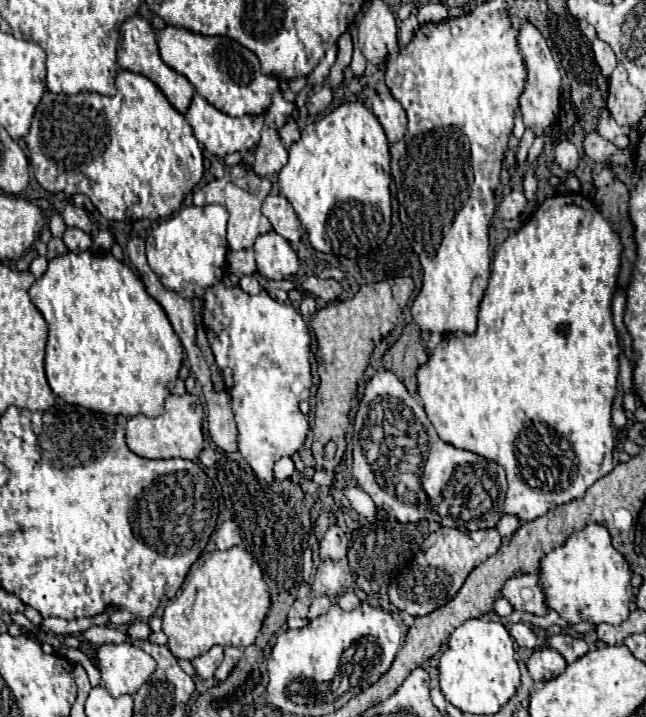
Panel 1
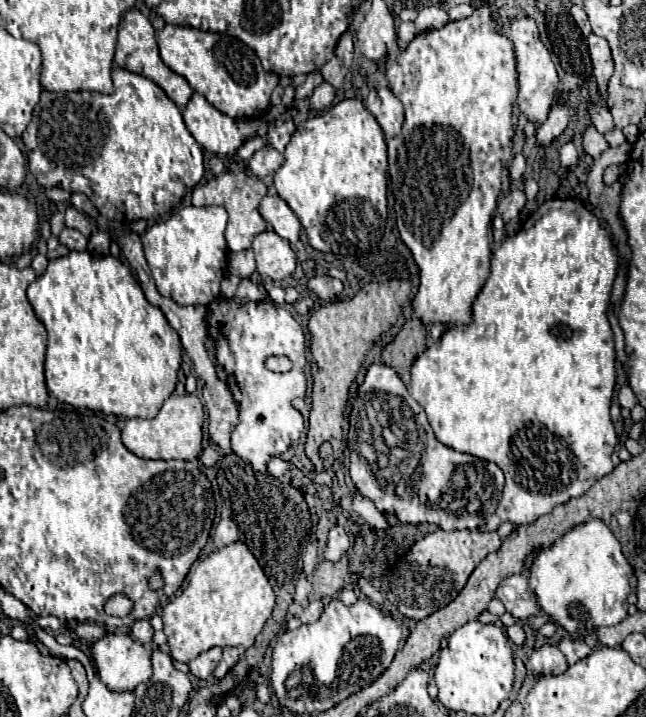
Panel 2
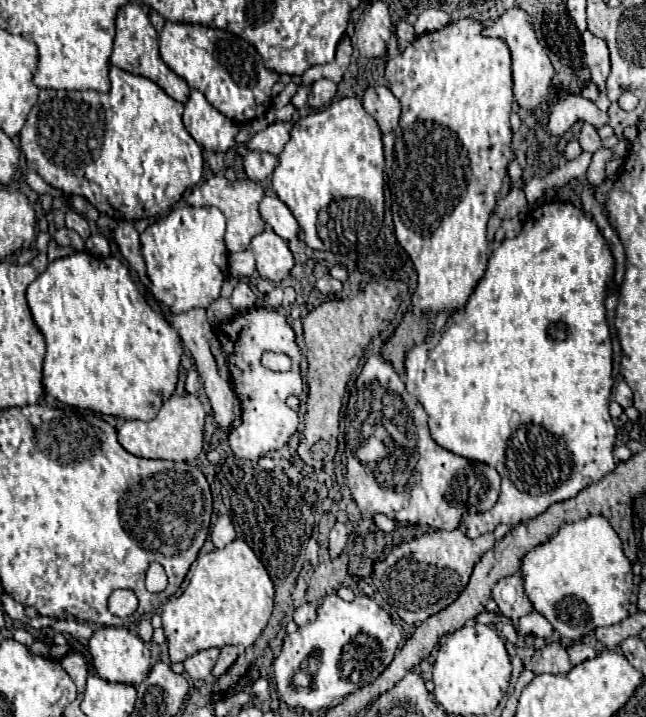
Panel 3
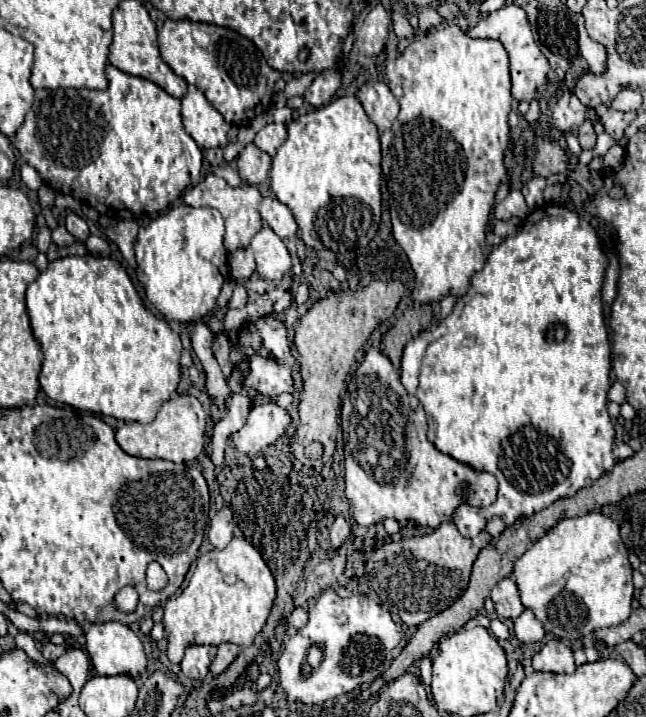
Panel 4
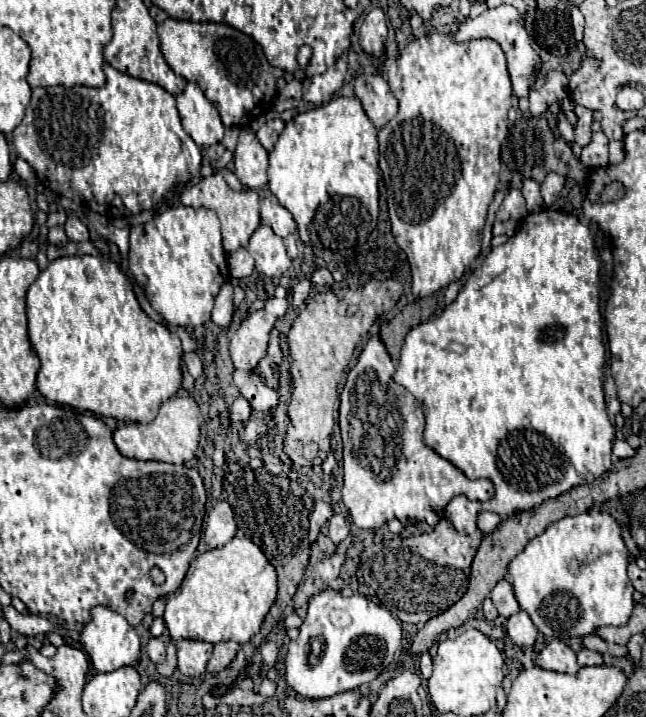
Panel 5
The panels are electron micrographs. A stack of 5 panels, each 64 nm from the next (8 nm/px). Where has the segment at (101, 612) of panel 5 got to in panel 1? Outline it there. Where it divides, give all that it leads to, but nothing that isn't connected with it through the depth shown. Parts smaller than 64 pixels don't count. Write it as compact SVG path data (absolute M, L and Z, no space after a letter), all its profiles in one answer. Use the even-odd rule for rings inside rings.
M122 642L102 644L98 648L98 668L102 672L102 684L110 696L136 694L138 688L152 676L156 662L144 650Z

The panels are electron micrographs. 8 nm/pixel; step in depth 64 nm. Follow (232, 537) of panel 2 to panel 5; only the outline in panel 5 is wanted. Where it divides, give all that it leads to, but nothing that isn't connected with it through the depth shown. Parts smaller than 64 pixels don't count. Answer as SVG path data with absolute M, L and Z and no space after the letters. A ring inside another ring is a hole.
M228 502L216 504L208 516L206 516L206 528L204 528L204 540L208 542L210 548L220 548L224 546L232 536L236 534L236 522L232 508Z

